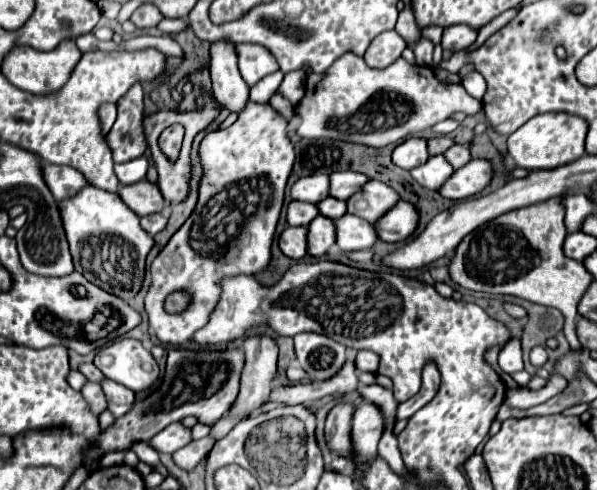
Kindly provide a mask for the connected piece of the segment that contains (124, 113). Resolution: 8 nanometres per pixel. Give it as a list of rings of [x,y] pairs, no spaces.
[[[135,84],[117,102],[117,120],[107,134],[107,144],[113,152],[115,164],[135,160],[147,150],[143,118],[143,88],[141,84]]]

